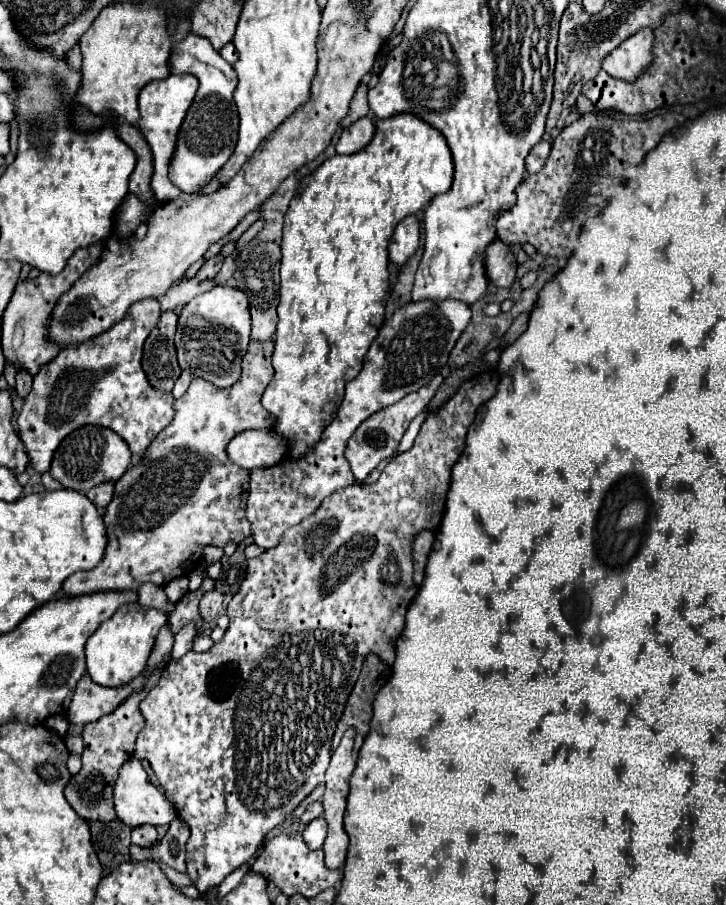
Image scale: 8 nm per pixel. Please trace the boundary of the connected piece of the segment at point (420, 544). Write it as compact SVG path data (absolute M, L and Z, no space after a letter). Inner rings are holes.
M430 530L420 532L414 540L414 582L416 582L416 586L422 584L424 568L426 568L432 544L434 544L434 534Z

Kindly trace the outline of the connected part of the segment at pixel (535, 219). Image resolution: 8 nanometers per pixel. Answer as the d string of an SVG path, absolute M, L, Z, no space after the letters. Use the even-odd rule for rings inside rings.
M604 114L580 116L558 134L546 166L516 188L516 204L500 214L496 222L498 238L508 246L528 242L544 256L568 260L582 228L606 208L614 188L624 184L624 170L638 166L648 150L656 148L662 136L680 122L684 122L684 118L678 114L656 116L642 122L616 120Z

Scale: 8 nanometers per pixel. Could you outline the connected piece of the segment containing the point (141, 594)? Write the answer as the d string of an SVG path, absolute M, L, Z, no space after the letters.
M142 584L138 590L138 604L142 606L152 606L152 608L160 608L164 612L172 612L174 606L166 600L166 594L162 590L162 586L156 584Z

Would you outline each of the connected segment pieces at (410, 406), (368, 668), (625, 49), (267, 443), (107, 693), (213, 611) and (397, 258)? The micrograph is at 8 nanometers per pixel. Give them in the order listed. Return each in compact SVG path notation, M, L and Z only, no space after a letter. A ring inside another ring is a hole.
M442 374L434 376L430 384L426 384L426 386L422 386L420 390L408 394L408 396L402 398L400 402L396 402L396 404L392 404L392 406L388 406L388 408L376 412L374 416L370 416L366 422L360 424L360 428L354 432L354 436L350 438L348 448L346 448L346 460L348 460L350 466L352 466L352 474L354 474L356 482L364 482L364 480L368 478L368 474L370 474L382 460L390 458L390 456L396 452L396 448L398 448L398 444L400 444L400 438L402 438L402 434L406 432L408 424L428 406L428 402L432 400L432 396L436 394L436 390L440 388L442 382L444 382L444 376L442 376Z
M368 654L360 672L360 678L354 686L354 692L350 694L342 720L338 724L338 730L334 734L332 740L332 750L336 750L342 734L346 732L346 728L354 726L358 730L358 734L366 734L370 730L370 720L372 720L372 704L374 698L378 694L378 690L390 680L390 672L392 668L382 662L376 654Z
M642 28L640 32L624 40L620 48L612 50L604 58L602 68L614 78L620 78L624 82L636 82L636 78L640 78L640 74L644 74L644 70L650 68L654 60L652 44L654 44L654 30Z
M246 430L230 440L226 452L244 470L268 468L284 460L286 442L274 430Z
M88 674L82 676L82 680L76 686L76 694L68 706L66 718L70 724L88 724L98 720L104 714L110 714L124 698L130 696L130 686L118 686L118 688L104 688L92 682Z
M216 590L206 592L202 596L202 600L200 600L200 606L198 606L202 620L206 620L206 622L212 624L218 618L220 610L222 610L222 600L224 600L224 596L220 592L216 592Z
M406 216L394 230L388 252L394 264L406 264L420 246L420 220L416 216Z

